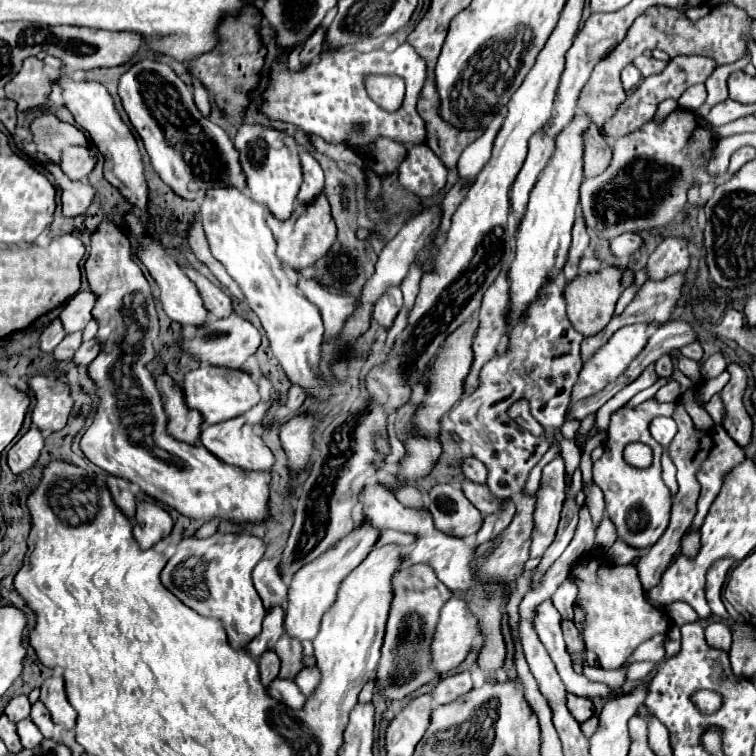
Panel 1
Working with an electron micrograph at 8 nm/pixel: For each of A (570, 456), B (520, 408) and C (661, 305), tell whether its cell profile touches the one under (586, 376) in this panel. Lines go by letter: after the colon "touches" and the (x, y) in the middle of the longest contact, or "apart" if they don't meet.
A: apart
B: apart
C: touches (611, 335)

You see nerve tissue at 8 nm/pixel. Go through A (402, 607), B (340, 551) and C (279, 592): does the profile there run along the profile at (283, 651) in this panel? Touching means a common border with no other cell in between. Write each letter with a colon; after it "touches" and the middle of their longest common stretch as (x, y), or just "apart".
A: apart
B: touches (292, 635)
C: apart

